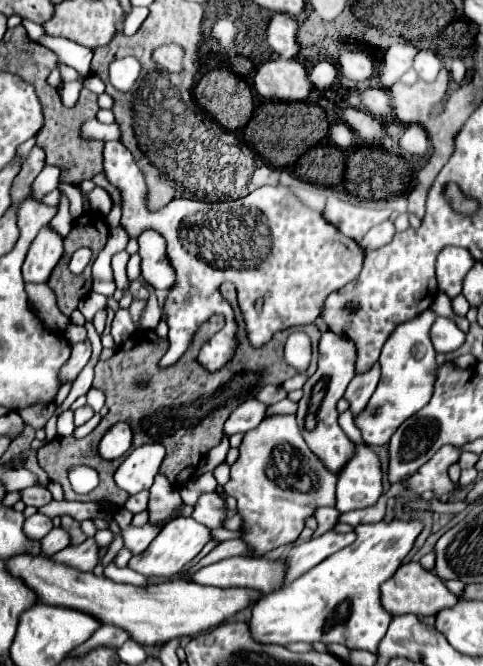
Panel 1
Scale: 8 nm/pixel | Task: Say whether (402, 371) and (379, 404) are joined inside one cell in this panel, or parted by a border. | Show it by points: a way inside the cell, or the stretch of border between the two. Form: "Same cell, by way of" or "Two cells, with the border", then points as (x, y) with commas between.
Same cell, by way of (394, 390)

